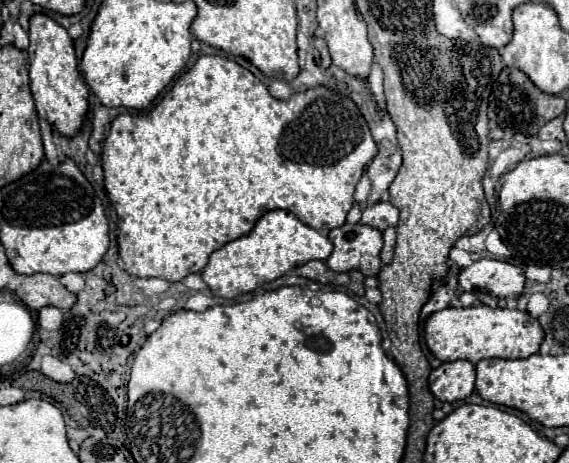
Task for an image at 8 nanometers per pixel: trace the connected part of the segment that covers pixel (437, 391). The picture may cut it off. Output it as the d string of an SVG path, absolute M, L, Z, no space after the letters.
M448 361L432 369L428 377L430 391L436 399L454 403L466 399L474 389L474 365L470 361Z

